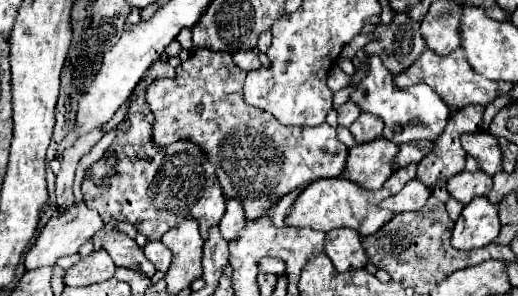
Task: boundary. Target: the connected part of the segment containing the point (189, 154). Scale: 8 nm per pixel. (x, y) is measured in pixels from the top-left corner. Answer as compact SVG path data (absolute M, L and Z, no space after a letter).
M156 60L146 76L134 88L134 98L130 98L130 108L126 118L116 128L116 138L106 150L106 156L114 156L114 172L104 174L102 182L96 184L88 174L82 182L84 202L88 208L94 208L104 222L124 220L136 226L140 234L148 240L160 240L162 234L180 220L194 218L200 224L200 234L206 238L206 232L212 226L218 226L226 212L226 198L222 198L222 190L218 186L218 178L214 174L214 166L206 160L206 154L186 140L180 140L172 146L158 148L152 142L152 122L154 116L150 108L140 108L144 102L146 86L154 78L172 78L174 68L168 62Z

